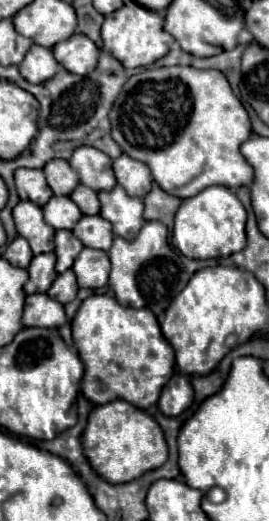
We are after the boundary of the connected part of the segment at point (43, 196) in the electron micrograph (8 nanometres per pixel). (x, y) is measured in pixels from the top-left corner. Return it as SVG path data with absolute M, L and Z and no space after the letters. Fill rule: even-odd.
M20 169L16 171L16 191L20 199L32 201L36 205L46 205L52 197L52 189L46 183L42 169Z

